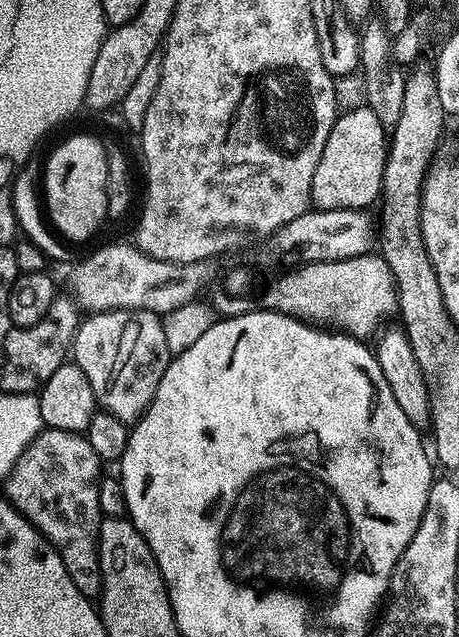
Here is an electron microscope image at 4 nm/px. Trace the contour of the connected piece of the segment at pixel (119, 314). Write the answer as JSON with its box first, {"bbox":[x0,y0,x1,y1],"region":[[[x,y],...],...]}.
{"bbox":[72,310,171,424],"region":[[[108,310],[102,313],[91,313],[81,319],[72,343],[72,362],[88,376],[92,384],[94,399],[105,413],[111,414],[117,422],[133,424],[142,419],[156,388],[171,360],[168,343],[164,341],[162,318],[152,311],[144,310]]]}

